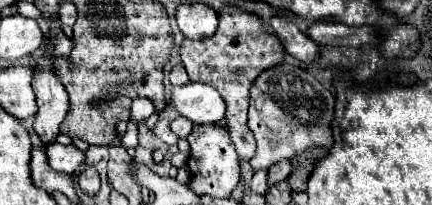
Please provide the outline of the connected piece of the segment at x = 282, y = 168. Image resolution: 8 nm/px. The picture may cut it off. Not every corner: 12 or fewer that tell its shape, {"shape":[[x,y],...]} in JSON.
{"shape":[[288,159],[268,169],[268,187],[290,175]]}

